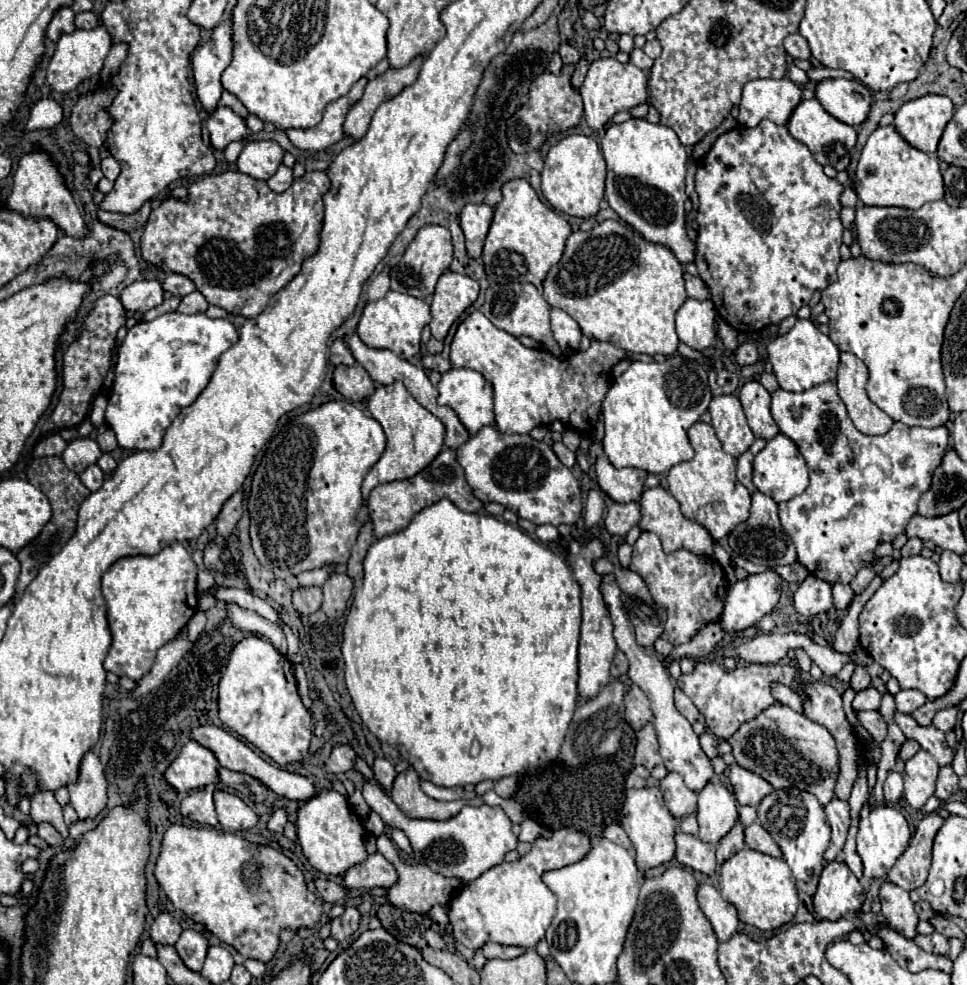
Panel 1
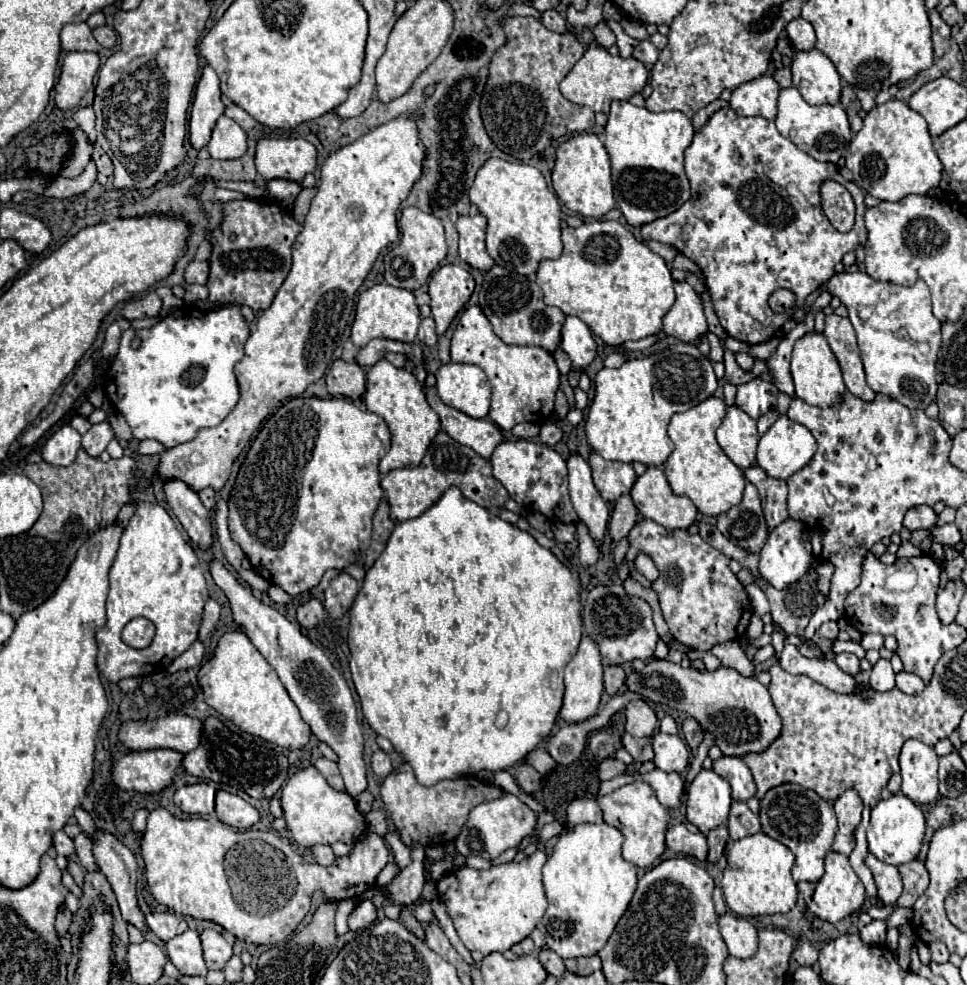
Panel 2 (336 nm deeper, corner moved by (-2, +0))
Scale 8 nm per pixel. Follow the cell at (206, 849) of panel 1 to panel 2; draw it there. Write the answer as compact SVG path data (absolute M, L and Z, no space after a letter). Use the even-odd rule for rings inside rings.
M156 808L148 814L148 826L142 838L142 856L146 862L146 880L152 896L172 908L176 914L192 916L196 920L210 920L220 924L224 930L234 934L238 940L248 944L278 944L294 934L298 924L310 910L312 892L320 890L330 902L340 902L346 898L362 896L376 876L388 864L388 848L382 836L368 832L356 842L354 852L346 858L336 858L330 868L309 864L302 860L298 852L292 850L288 842L272 832L264 830L236 830L222 822L210 822L204 818L174 818L166 808Z

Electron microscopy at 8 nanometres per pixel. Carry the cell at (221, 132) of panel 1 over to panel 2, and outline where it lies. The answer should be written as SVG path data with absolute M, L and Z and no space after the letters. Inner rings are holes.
M220 116L206 148L216 160L240 158L246 154L246 132L232 118Z

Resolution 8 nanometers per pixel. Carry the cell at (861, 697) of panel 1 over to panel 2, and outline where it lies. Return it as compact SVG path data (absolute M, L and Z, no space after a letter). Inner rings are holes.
M878 660L870 672L870 688L876 692L888 692L894 688L894 672L890 660Z

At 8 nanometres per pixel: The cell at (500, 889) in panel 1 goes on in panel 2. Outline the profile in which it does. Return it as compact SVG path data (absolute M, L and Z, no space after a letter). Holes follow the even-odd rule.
M540 848L522 862L508 862L492 866L490 870L472 870L464 866L438 880L438 896L446 904L454 928L468 950L478 950L482 954L504 952L532 934L548 908L540 880L546 860L548 854ZM478 888L482 890L480 896L474 894Z

